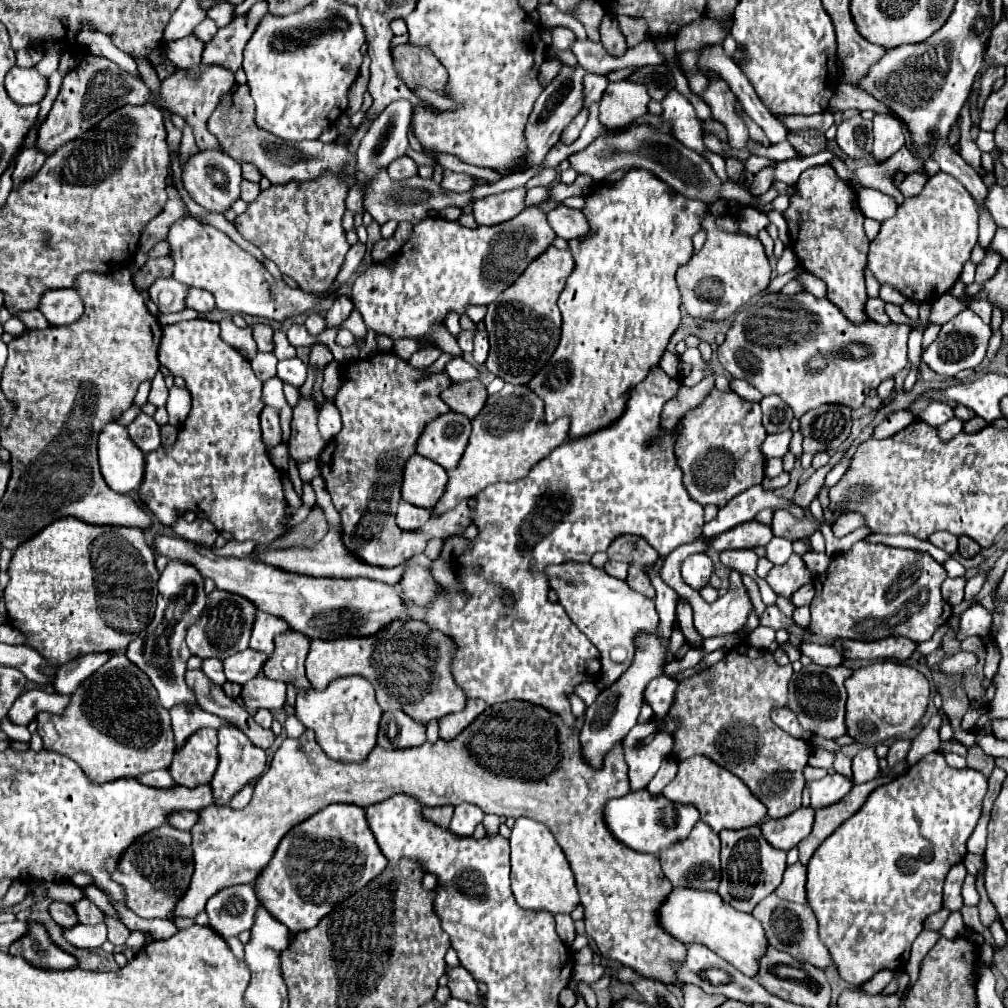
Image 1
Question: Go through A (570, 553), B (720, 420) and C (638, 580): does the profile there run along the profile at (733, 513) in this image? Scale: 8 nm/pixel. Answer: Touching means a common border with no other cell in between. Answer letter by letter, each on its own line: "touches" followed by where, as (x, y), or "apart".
A: touches (702, 530)
B: touches (739, 493)
C: apart

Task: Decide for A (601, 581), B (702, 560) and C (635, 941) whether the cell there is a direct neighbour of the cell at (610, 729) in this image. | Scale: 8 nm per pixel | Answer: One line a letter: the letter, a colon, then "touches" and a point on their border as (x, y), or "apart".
A: touches (632, 656)
B: apart
C: touches (585, 757)

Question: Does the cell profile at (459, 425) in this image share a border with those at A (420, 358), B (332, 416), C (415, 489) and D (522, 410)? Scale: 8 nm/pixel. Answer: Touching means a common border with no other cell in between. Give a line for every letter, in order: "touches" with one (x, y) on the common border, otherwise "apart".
A: apart
B: apart
C: touches (433, 460)
D: touches (464, 450)

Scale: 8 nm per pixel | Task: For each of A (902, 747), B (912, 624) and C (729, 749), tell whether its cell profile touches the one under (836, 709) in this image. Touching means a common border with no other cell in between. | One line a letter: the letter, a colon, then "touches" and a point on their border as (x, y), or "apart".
A: apart
B: apart
C: touches (788, 688)

